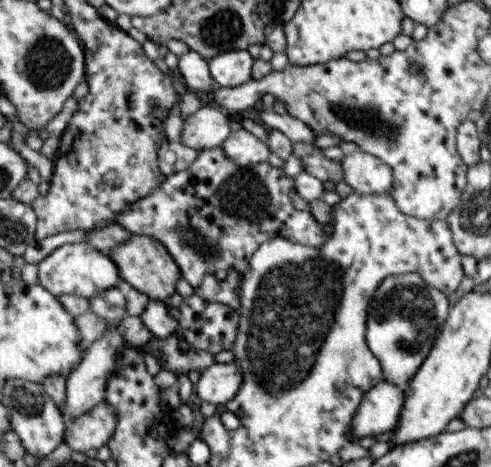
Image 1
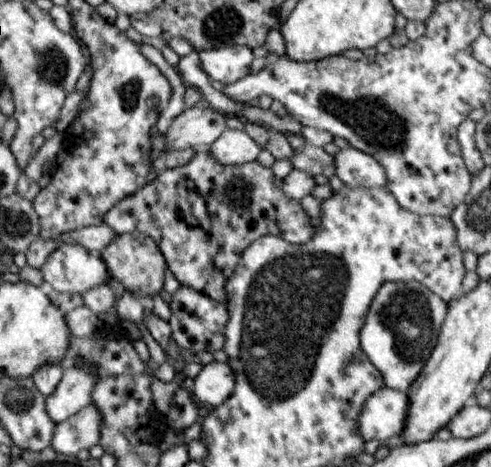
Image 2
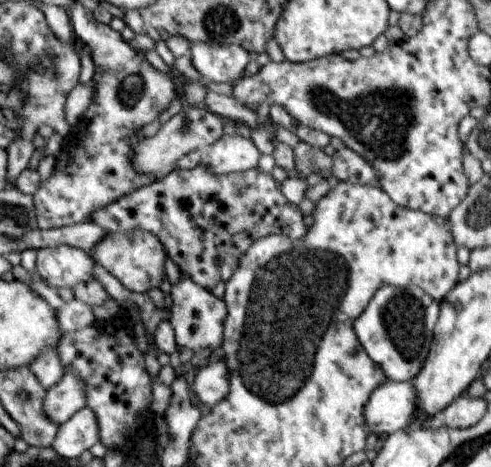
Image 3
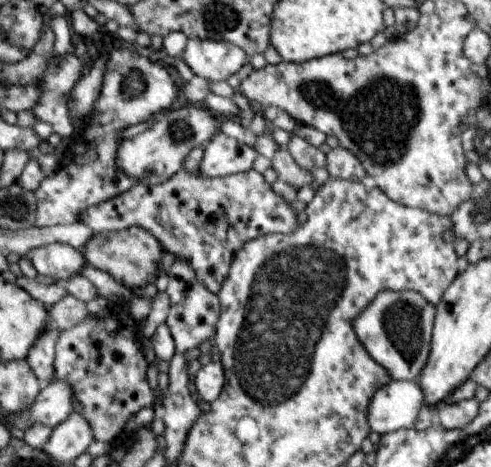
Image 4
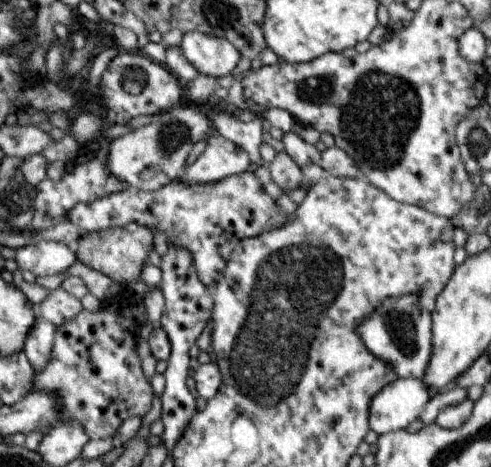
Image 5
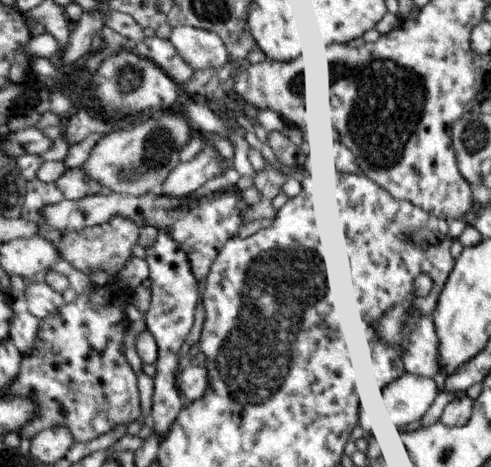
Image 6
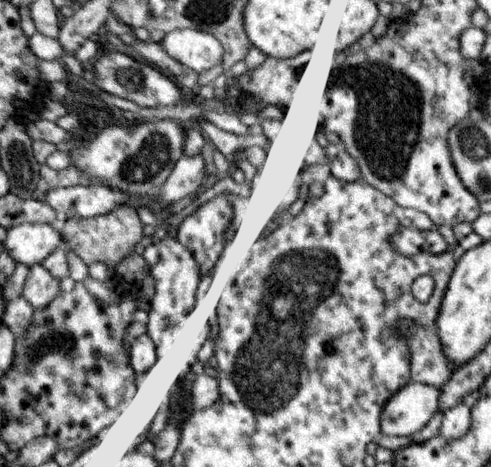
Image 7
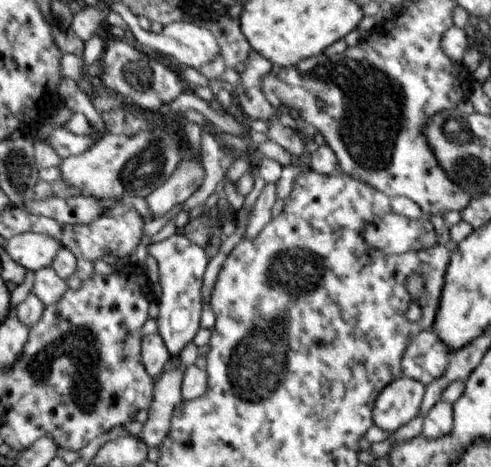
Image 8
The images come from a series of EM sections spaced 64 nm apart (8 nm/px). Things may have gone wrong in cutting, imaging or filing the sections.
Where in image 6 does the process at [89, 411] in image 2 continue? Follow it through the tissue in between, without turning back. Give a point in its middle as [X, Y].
[53, 446]

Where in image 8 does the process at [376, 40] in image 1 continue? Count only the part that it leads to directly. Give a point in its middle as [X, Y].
[296, 18]

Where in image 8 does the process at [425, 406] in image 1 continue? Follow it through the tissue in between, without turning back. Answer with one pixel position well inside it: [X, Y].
[485, 267]

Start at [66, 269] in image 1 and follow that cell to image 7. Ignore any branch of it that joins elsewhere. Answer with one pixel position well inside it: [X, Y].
[32, 244]

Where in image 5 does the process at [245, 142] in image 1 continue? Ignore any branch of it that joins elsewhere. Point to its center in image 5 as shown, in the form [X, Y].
[224, 158]

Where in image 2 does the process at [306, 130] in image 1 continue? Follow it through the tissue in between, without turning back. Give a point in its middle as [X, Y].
[191, 68]

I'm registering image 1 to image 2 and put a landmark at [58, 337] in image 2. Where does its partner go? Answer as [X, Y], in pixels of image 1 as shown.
[59, 336]

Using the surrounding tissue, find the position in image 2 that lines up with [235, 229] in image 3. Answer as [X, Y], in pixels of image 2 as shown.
[228, 227]

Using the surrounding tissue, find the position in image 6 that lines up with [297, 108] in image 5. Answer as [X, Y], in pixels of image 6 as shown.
[286, 108]

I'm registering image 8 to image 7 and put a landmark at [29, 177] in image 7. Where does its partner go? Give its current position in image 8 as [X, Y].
[28, 191]

